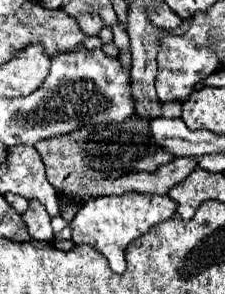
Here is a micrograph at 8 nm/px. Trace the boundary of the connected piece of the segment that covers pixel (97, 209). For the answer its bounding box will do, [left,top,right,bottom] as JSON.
[69,193,175,273]

